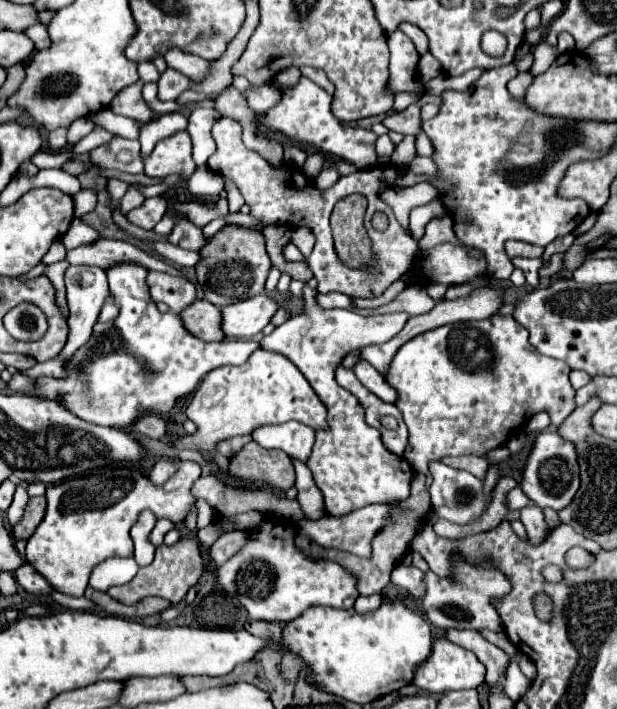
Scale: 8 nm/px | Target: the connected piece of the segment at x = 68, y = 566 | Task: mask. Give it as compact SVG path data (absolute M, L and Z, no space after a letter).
M182 461L174 477L162 487L156 487L138 469L128 465L112 465L96 469L80 479L68 479L46 489L46 517L28 539L26 561L52 585L70 597L82 597L92 569L110 557L130 555L130 527L140 511L150 509L158 519L182 523L190 505L196 501L190 495L194 481L202 475L196 461Z

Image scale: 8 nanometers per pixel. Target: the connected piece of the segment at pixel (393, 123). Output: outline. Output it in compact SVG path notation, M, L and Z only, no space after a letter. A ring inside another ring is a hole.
M408 107L404 111L392 111L382 121L390 131L398 131L402 135L418 135L422 131L420 107Z

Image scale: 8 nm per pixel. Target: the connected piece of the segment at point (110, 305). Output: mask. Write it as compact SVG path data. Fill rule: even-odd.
M108 297L106 299L106 305L102 307L102 311L100 311L100 321L112 321L112 317L114 315L118 315L118 305L116 305L116 301L112 299L112 297Z

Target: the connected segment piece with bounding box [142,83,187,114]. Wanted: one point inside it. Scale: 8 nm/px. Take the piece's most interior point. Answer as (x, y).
(149, 92)

